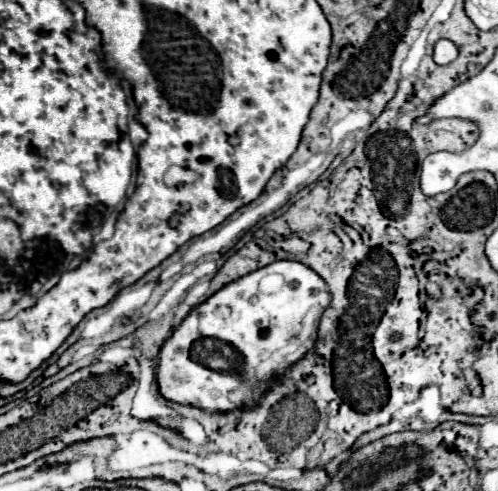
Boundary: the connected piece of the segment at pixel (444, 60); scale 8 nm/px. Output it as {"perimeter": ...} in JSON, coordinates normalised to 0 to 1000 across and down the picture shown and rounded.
{"perimeter":[[[884,79],[871,92],[869,120],[880,132],[900,132],[920,116],[920,96],[900,79]]]}

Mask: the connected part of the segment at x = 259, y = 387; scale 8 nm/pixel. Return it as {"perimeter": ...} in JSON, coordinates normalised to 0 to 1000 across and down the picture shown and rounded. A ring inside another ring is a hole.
{"perimeter":[[[562,527],[502,560],[454,576],[398,625],[390,625],[345,682],[321,707],[317,731],[317,796],[333,817],[386,825],[426,841],[462,841],[470,833],[514,833],[522,813],[554,776],[554,764],[574,764],[582,743],[598,739],[627,715],[639,690],[639,658],[651,629],[663,621],[663,593],[651,568],[602,532]]]}

